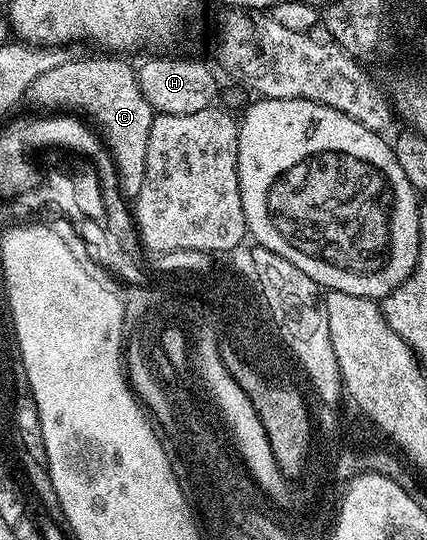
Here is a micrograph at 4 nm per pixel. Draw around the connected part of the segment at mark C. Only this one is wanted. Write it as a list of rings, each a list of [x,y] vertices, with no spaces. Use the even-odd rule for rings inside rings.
[[[69,57],[58,68],[38,76],[30,84],[26,98],[40,109],[37,111],[63,112],[87,119],[112,154],[125,199],[135,200],[138,192],[142,192],[142,179],[146,176],[146,144],[150,144],[154,111],[146,96],[142,96],[136,66],[124,59],[127,57],[110,57],[114,58]]]

